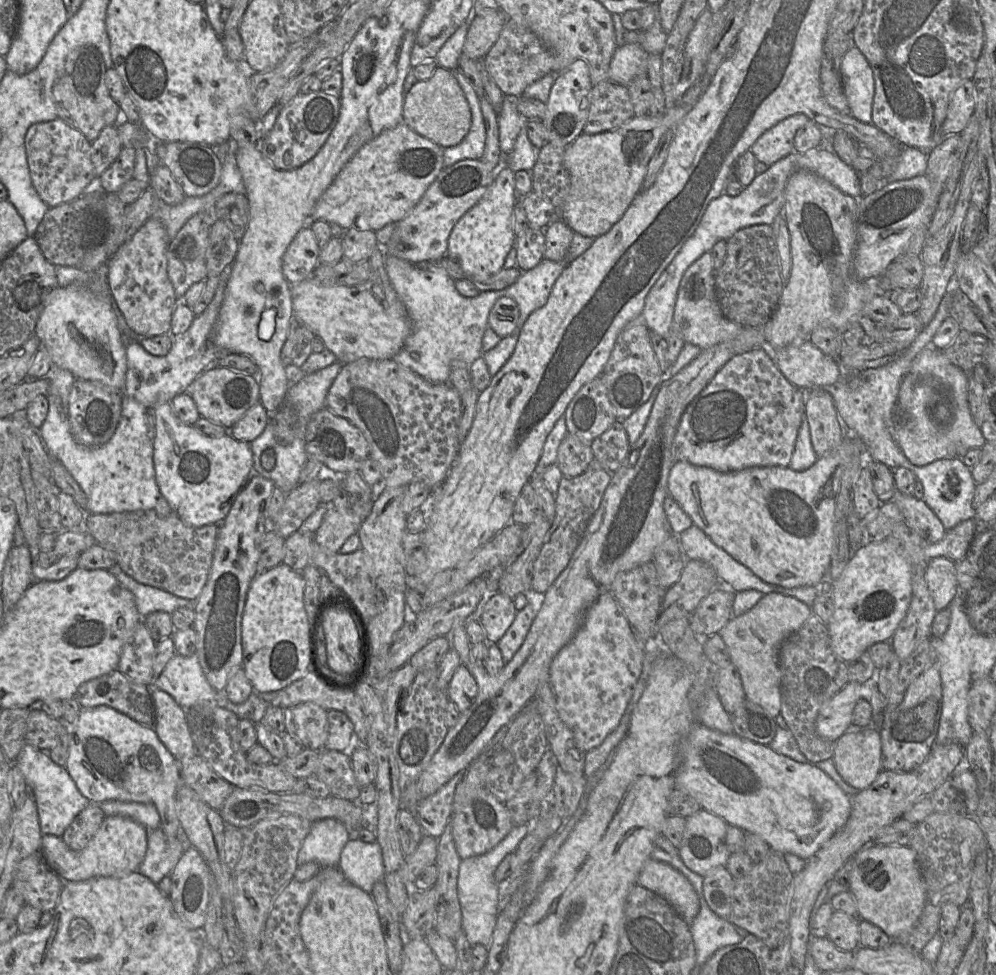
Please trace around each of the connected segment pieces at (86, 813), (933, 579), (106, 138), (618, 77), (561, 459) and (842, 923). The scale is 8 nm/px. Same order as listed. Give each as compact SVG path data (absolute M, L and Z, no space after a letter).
M90 803L65 829L61 836L63 841L71 850L83 850L99 829L105 817L99 804Z
M946 557L929 561L925 581L938 611L949 606L957 594L956 562Z
M117 125L105 127L91 144L91 161L99 177L114 163L123 147Z
M639 43L618 46L609 65L609 80L628 86L637 77L647 74L648 54Z
M567 433L558 448L557 465L565 477L577 477L594 459L590 443Z
M834 911L827 938L840 950L855 952L860 947L859 919L841 911Z

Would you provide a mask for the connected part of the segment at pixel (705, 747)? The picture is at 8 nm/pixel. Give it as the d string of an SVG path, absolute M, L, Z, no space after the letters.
M696 723L689 730L682 743L680 764L675 774L675 788L687 792L698 802L702 809L722 818L727 824L736 826L744 832L760 836L768 843L771 850L782 854L791 853L807 861L846 824L851 813L851 797L844 793L843 790L815 764L794 761L776 753L769 745L758 744L743 739L733 733L723 734L719 731L709 729L701 723Z

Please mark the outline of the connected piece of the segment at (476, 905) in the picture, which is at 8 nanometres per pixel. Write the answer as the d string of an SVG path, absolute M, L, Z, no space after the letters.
M531 823L514 825L509 834L489 852L461 859L457 890L462 912L462 927L471 946L477 944L490 946L497 921L499 901L499 886L494 879L494 872L507 855L514 853L529 832L531 832Z

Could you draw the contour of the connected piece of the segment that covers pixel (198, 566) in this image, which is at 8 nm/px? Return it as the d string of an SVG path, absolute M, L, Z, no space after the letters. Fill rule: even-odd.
M136 510L110 514L90 514L89 512L85 512L85 515L87 516L86 526L88 532L92 535L96 543L115 554L117 564L126 574L131 576L139 583L163 589L178 597L186 598L189 600L196 600L198 598L209 577L209 572L213 561L214 549L219 532L219 525L209 524L202 527L192 527L184 523L176 514L172 513L170 516L164 517L157 514L154 510Z

